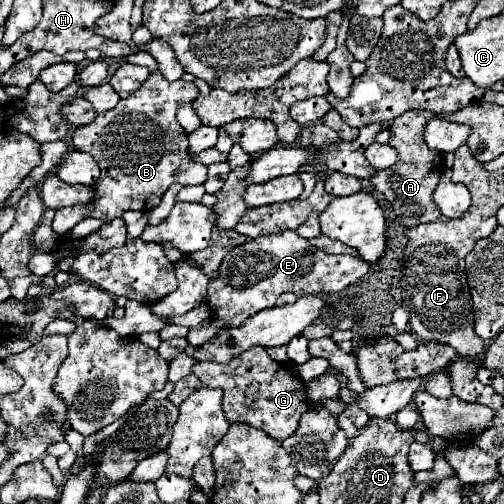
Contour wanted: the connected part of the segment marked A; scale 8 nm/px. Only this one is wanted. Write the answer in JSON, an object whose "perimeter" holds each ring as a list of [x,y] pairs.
{"perimeter":[[[413,109],[413,111],[405,111],[397,119],[393,119],[391,121],[391,127],[389,127],[389,133],[391,133],[389,145],[397,149],[399,163],[395,163],[389,169],[377,171],[377,175],[373,175],[373,179],[371,179],[371,183],[393,205],[393,211],[397,213],[399,221],[405,227],[415,227],[419,223],[429,223],[429,221],[435,221],[441,215],[437,211],[431,195],[433,195],[433,189],[439,183],[439,177],[441,177],[441,171],[443,171],[443,157],[441,157],[439,151],[433,151],[425,143],[425,139],[423,139],[425,125],[433,117],[435,117],[433,111]]]}

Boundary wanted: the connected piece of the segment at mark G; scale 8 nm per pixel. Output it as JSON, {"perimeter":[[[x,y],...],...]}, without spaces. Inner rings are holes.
{"perimeter":[[[261,345],[243,351],[227,365],[197,361],[193,373],[201,379],[203,385],[223,389],[223,411],[229,423],[247,423],[255,429],[265,431],[275,441],[283,441],[291,433],[295,433],[301,415],[311,409],[305,383],[295,377],[285,365],[273,361]]]}

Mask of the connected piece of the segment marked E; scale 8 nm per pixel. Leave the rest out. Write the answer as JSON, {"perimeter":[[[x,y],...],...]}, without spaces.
{"perimeter":[[[295,231],[279,235],[265,235],[249,239],[243,245],[233,247],[215,279],[209,279],[207,303],[213,307],[213,317],[223,321],[225,327],[239,327],[251,315],[275,307],[281,293],[295,293],[297,297],[307,293],[335,293],[355,283],[369,271],[369,263],[351,255],[327,255],[313,247],[307,239],[301,239]]]}

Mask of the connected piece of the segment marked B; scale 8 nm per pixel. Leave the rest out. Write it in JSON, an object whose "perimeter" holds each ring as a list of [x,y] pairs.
{"perimeter":[[[155,71],[135,93],[131,93],[127,99],[121,99],[117,107],[99,113],[91,125],[77,127],[73,133],[75,149],[91,153],[101,167],[101,177],[95,185],[97,203],[57,209],[53,221],[55,233],[63,235],[65,231],[69,231],[69,227],[75,227],[85,217],[111,221],[115,217],[121,217],[129,209],[149,213],[159,205],[169,185],[205,183],[207,167],[191,159],[187,151],[187,133],[175,117],[179,105],[187,105],[197,97],[199,89],[195,87],[195,83],[187,83],[181,79],[169,83],[159,71]]]}

